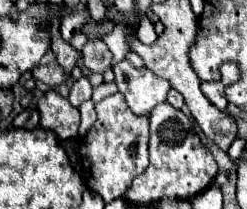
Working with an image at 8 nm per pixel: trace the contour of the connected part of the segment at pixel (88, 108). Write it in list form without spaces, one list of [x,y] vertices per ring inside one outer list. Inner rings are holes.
[[[84,101],[80,107],[80,115],[82,115],[82,125],[80,125],[80,135],[84,131],[88,131],[92,127],[92,123],[96,121],[96,111],[94,111],[94,101]]]

